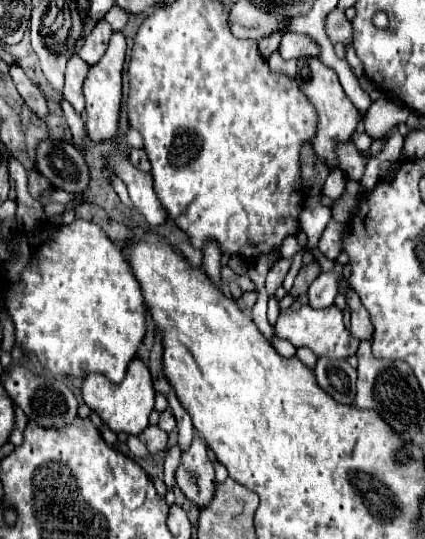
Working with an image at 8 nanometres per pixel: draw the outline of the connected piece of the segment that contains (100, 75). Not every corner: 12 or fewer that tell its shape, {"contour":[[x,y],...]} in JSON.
{"contour":[[125,37],[111,43],[83,83],[85,131],[117,135]]}

